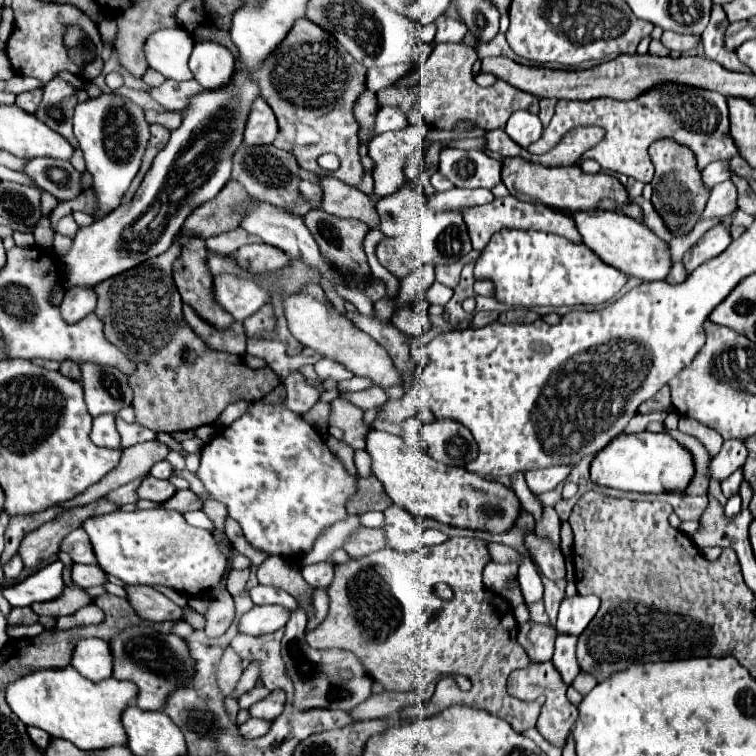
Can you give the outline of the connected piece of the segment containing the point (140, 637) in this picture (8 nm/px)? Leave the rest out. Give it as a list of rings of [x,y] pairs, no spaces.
[[[127,626],[125,630],[121,630],[121,634],[117,634],[109,640],[109,646],[111,646],[111,654],[113,654],[113,678],[129,680],[129,682],[137,684],[139,692],[135,698],[135,704],[141,710],[161,710],[161,706],[165,706],[167,696],[177,686],[187,684],[189,678],[193,676],[193,660],[189,656],[187,644],[183,638],[179,638],[175,634],[159,634],[151,626]]]

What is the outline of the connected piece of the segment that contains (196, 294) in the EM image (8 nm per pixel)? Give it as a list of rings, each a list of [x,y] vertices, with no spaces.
[[[177,236],[175,242],[181,244],[181,254],[173,262],[173,280],[175,280],[175,286],[177,286],[183,302],[187,302],[209,324],[213,324],[217,328],[227,328],[229,324],[233,324],[233,316],[227,314],[221,306],[217,306],[217,300],[213,298],[213,276],[207,268],[205,240],[203,238],[179,238]]]

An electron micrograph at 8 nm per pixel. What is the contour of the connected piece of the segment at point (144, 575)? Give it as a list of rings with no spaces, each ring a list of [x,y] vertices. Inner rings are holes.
[[[133,510],[91,516],[83,520],[97,564],[127,584],[163,584],[185,596],[203,596],[225,572],[225,556],[207,530],[189,526],[175,510]]]

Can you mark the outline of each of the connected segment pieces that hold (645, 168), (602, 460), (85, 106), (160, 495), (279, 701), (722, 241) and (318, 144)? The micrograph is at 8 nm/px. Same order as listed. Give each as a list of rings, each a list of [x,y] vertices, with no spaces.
[[[657,84],[637,96],[633,102],[621,102],[611,98],[597,100],[559,100],[555,106],[555,114],[545,128],[543,136],[533,142],[527,150],[531,154],[549,152],[563,136],[575,126],[601,126],[607,130],[605,140],[595,148],[587,150],[587,158],[593,158],[607,172],[619,172],[631,176],[643,184],[649,184],[654,177],[654,166],[649,160],[647,148],[661,138],[675,140],[677,144],[689,148],[697,158],[699,172],[713,160],[729,160],[739,150],[729,134],[729,114],[727,114],[727,98],[723,94],[701,90],[683,84]]]
[[[637,432],[637,434],[619,434],[605,446],[605,450],[597,452],[591,466],[591,480],[597,486],[617,488],[617,490],[633,490],[633,492],[683,492],[693,476],[693,460],[691,454],[681,448],[669,434],[655,432]]]
[[[101,94],[99,98],[91,98],[87,102],[77,104],[73,126],[75,138],[79,140],[79,148],[85,156],[87,172],[93,178],[91,190],[95,194],[97,204],[91,216],[101,218],[121,204],[123,194],[131,186],[149,142],[149,124],[141,106],[117,94]]]
[[[147,476],[147,478],[143,480],[143,484],[139,486],[139,490],[137,490],[139,498],[153,500],[153,502],[157,502],[157,504],[167,502],[175,492],[177,492],[177,488],[175,488],[169,480],[157,480],[157,478],[153,478],[153,476]]]
[[[275,690],[265,700],[253,704],[249,708],[249,714],[251,714],[251,718],[261,718],[261,720],[273,722],[281,714],[283,706],[285,706],[285,694],[281,690]]]
[[[723,224],[713,226],[709,232],[703,234],[703,238],[683,256],[683,264],[687,268],[687,274],[691,274],[699,264],[719,256],[727,246],[731,244],[731,234],[729,228]]]
[[[299,18],[297,22],[293,22],[289,34],[277,46],[277,50],[273,50],[273,54],[265,58],[261,68],[255,72],[249,72],[249,78],[257,82],[261,98],[271,106],[279,122],[279,134],[273,144],[281,150],[291,152],[297,158],[299,166],[315,172],[317,176],[327,174],[319,168],[317,158],[321,156],[321,152],[333,152],[339,156],[341,166],[339,170],[329,172],[329,176],[339,178],[349,186],[357,186],[363,176],[363,168],[359,162],[359,124],[355,120],[353,106],[355,106],[355,100],[365,92],[365,74],[367,74],[367,68],[355,62],[353,56],[341,44],[337,44],[335,38],[331,38],[331,34],[321,30],[317,24],[305,18]]]

